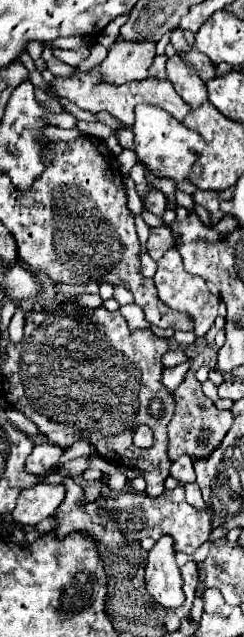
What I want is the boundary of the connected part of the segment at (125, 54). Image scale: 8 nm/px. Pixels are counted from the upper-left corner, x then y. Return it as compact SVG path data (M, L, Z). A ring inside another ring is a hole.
M118 40L108 50L108 56L100 64L102 78L110 84L126 84L132 80L144 80L154 60L154 42Z

